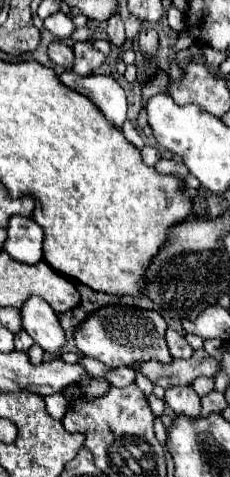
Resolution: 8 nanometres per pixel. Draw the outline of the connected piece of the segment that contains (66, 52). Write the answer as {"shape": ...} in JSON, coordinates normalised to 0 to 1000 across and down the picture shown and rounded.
{"shape":[[[239,84],[239,88],[213,92],[204,117],[248,138],[274,138],[274,143],[309,143],[317,138],[317,105],[265,84]]]}

